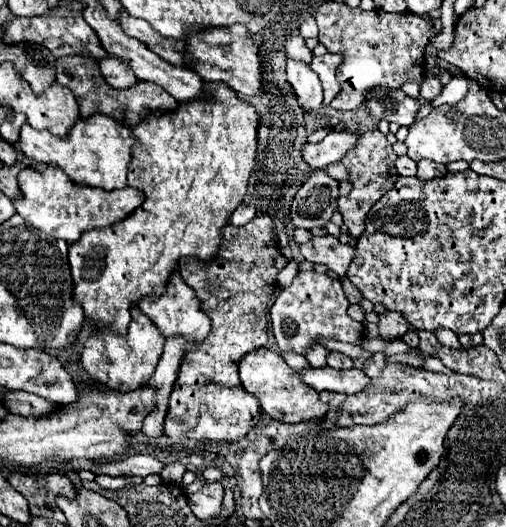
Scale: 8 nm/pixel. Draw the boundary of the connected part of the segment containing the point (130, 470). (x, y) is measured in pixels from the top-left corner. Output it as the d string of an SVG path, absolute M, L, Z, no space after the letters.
M128 455L126 459L120 461L108 461L108 463L94 463L88 459L74 459L70 461L74 469L90 469L94 473L106 473L112 477L118 475L138 475L146 477L150 473L160 475L164 469L164 463L154 459L152 455Z

